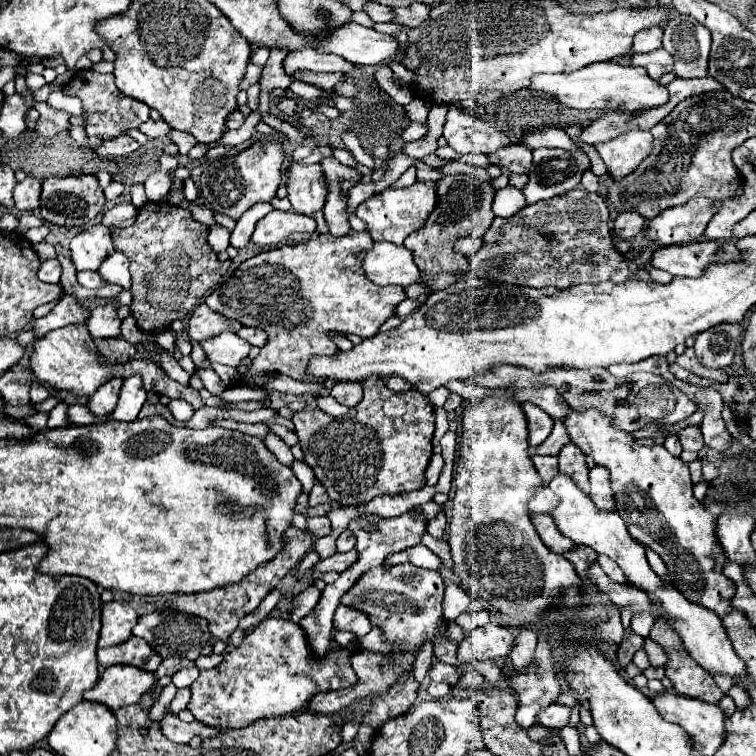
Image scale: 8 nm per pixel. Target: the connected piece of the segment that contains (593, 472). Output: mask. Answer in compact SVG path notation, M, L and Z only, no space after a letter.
M602 467L590 469L590 499L598 509L606 509L606 511L614 509L614 495L610 489L608 473Z

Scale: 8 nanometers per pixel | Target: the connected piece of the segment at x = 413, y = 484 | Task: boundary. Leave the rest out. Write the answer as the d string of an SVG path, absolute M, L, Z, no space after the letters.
M370 377L364 383L364 399L354 409L350 409L348 415L330 417L320 409L304 409L294 413L292 421L304 451L304 461L314 469L314 475L326 487L328 497L342 505L362 505L378 495L416 491L426 485L424 473L432 457L434 405L426 395L414 389L394 393L382 381L378 381L378 377Z

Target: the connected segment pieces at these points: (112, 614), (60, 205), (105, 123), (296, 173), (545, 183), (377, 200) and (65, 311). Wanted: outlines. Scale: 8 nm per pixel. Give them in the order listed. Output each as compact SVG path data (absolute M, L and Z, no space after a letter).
M110 601L102 605L102 633L98 647L122 645L132 637L132 627L138 621L138 613L124 603Z
M72 175L72 177L48 177L42 181L42 205L40 217L56 225L86 225L90 223L104 207L106 199L94 175Z
M80 71L72 77L70 83L64 85L64 93L66 95L76 95L82 99L82 105L84 105L84 117L88 121L86 125L86 133L88 133L88 149L96 149L98 145L102 145L102 141L106 139L112 139L116 135L120 135L124 129L130 129L130 127L138 127L142 125L144 121L150 119L150 109L146 103L142 101L134 101L132 97L126 97L124 101L124 95L120 93L120 89L116 87L114 83L114 75L112 73L98 73L98 71Z
M292 165L292 175L288 183L288 199L292 209L302 215L312 215L324 207L324 199L328 195L322 167L316 165Z
M536 149L534 169L530 169L528 183L522 187L526 205L574 189L586 169L590 169L590 159L580 149L574 153L566 149Z
M414 183L410 187L394 189L388 187L378 195L372 195L364 203L358 205L356 215L368 225L368 233L374 241L390 241L394 245L402 245L404 239L424 225L426 219L436 205L436 183Z
M64 295L52 313L34 321L32 329L34 329L36 337L44 337L44 333L48 333L52 329L60 329L60 327L66 327L72 323L84 323L88 319L88 315L90 315L90 311L86 307L78 305L74 295Z

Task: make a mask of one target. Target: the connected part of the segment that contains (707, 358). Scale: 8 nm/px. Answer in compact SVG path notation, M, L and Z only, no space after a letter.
M720 323L696 335L694 351L704 367L724 369L732 363L740 343L742 327L738 323Z

